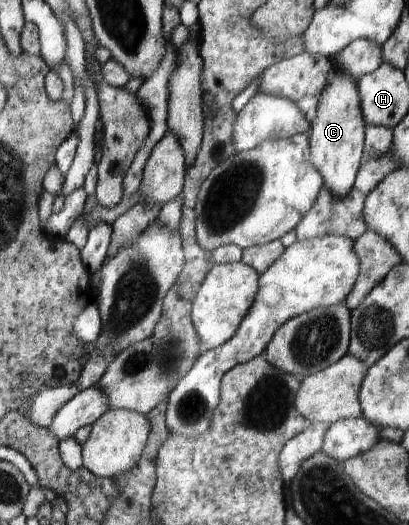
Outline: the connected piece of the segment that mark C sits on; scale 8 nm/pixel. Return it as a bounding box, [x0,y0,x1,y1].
[309,70,364,199]

